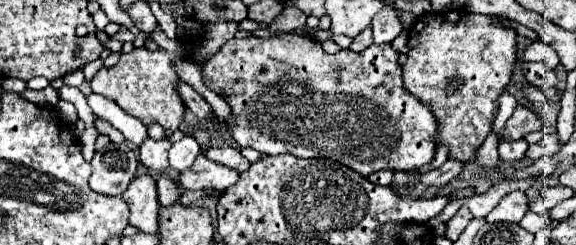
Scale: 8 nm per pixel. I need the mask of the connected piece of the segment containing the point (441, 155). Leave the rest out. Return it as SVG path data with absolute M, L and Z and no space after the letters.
M438 146L433 162L429 165L416 169L415 171L424 174L439 168L448 159L448 152L449 149L447 146Z

